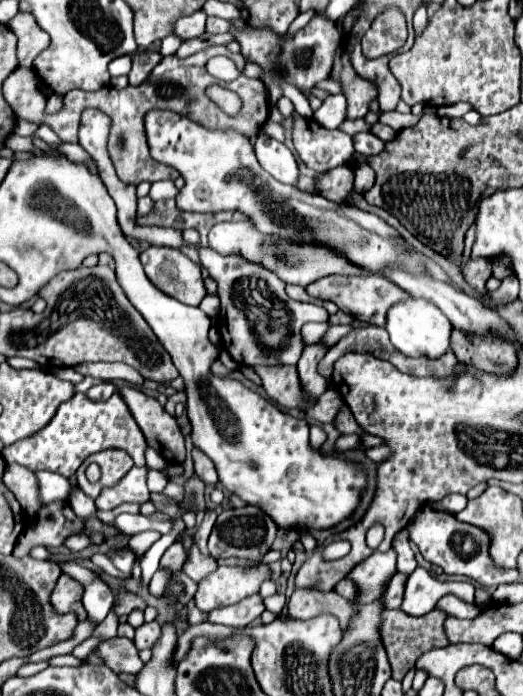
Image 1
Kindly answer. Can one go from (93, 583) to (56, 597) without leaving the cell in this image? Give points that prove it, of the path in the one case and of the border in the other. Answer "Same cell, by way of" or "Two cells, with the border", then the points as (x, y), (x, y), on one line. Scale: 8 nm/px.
Two cells, with the border (62, 573), (71, 575), (83, 587), (84, 592), (82, 595), (82, 603), (85, 607), (85, 610), (87, 611), (88, 616)

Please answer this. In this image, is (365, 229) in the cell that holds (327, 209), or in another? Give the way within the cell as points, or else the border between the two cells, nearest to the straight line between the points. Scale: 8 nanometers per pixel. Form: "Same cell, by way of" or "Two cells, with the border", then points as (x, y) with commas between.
Same cell, by way of (346, 225)

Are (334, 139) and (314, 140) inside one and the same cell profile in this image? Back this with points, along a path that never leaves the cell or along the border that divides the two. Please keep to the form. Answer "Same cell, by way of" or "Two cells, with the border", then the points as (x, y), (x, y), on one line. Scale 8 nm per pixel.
Same cell, by way of (324, 142)

